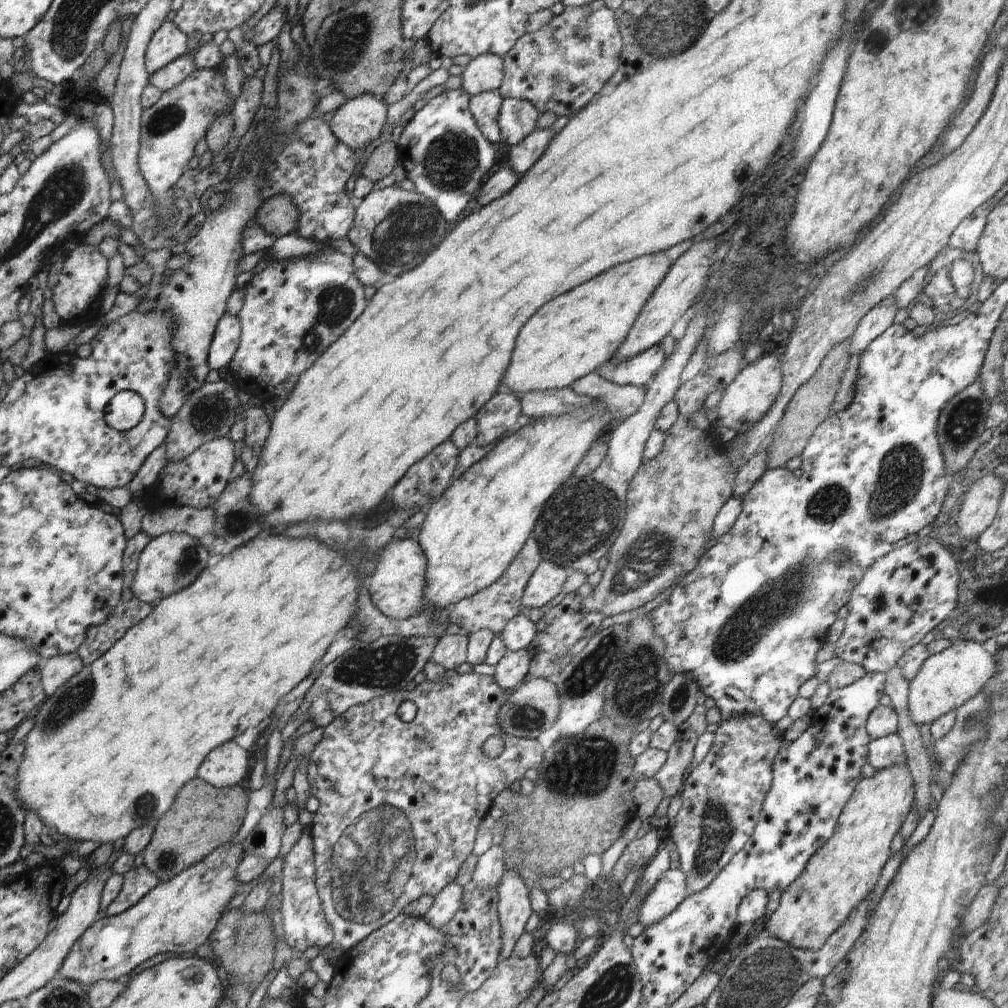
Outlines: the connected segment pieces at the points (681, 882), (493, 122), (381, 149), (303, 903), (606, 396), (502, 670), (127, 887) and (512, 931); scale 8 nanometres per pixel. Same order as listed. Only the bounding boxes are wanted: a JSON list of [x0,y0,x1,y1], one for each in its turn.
[[637,868,687,928],[469,91,504,146],[361,140,399,183],[279,827,334,954],[570,372,645,417],[493,649,532,692],[107,866,161,917],[497,871,533,961]]

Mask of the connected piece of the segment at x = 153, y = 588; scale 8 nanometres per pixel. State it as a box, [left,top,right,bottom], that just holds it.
[130,532,209,604]

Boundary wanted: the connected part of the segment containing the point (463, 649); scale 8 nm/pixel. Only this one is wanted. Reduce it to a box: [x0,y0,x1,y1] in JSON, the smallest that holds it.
[429,632,469,670]

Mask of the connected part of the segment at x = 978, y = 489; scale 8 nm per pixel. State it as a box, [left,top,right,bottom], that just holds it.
[956,473,1005,540]

